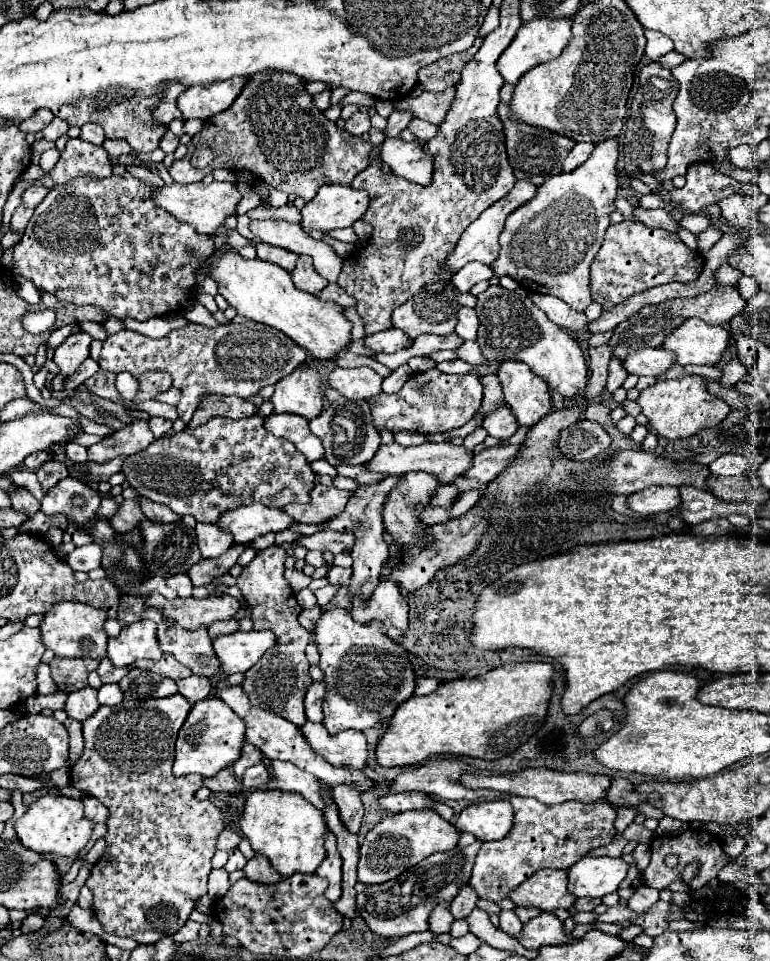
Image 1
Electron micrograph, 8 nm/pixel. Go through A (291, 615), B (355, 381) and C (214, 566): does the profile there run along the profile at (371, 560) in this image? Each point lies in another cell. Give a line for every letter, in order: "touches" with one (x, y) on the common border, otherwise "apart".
A: apart
B: apart
C: apart

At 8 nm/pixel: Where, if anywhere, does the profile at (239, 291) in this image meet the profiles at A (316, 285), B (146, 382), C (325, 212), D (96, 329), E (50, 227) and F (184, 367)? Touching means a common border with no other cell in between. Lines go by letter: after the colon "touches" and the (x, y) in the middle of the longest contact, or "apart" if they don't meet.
A: touches (299, 288)
B: apart
C: apart
D: apart
E: touches (212, 258)
F: touches (281, 332)

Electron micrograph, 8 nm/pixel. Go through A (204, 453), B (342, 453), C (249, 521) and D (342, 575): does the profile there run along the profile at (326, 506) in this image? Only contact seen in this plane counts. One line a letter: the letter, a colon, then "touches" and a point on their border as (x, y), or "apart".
A: touches (300, 502)
B: apart
C: touches (289, 515)
D: apart

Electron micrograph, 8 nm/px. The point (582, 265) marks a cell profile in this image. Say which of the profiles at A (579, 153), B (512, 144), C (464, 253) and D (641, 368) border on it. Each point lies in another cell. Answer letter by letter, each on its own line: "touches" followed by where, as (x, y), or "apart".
A: touches (582, 162)
B: touches (549, 177)
C: touches (505, 223)
D: apart

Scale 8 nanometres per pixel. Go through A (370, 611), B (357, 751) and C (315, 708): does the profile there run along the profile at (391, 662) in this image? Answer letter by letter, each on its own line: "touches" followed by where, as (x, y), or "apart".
A: touches (378, 623)
B: touches (341, 731)
C: touches (323, 700)

